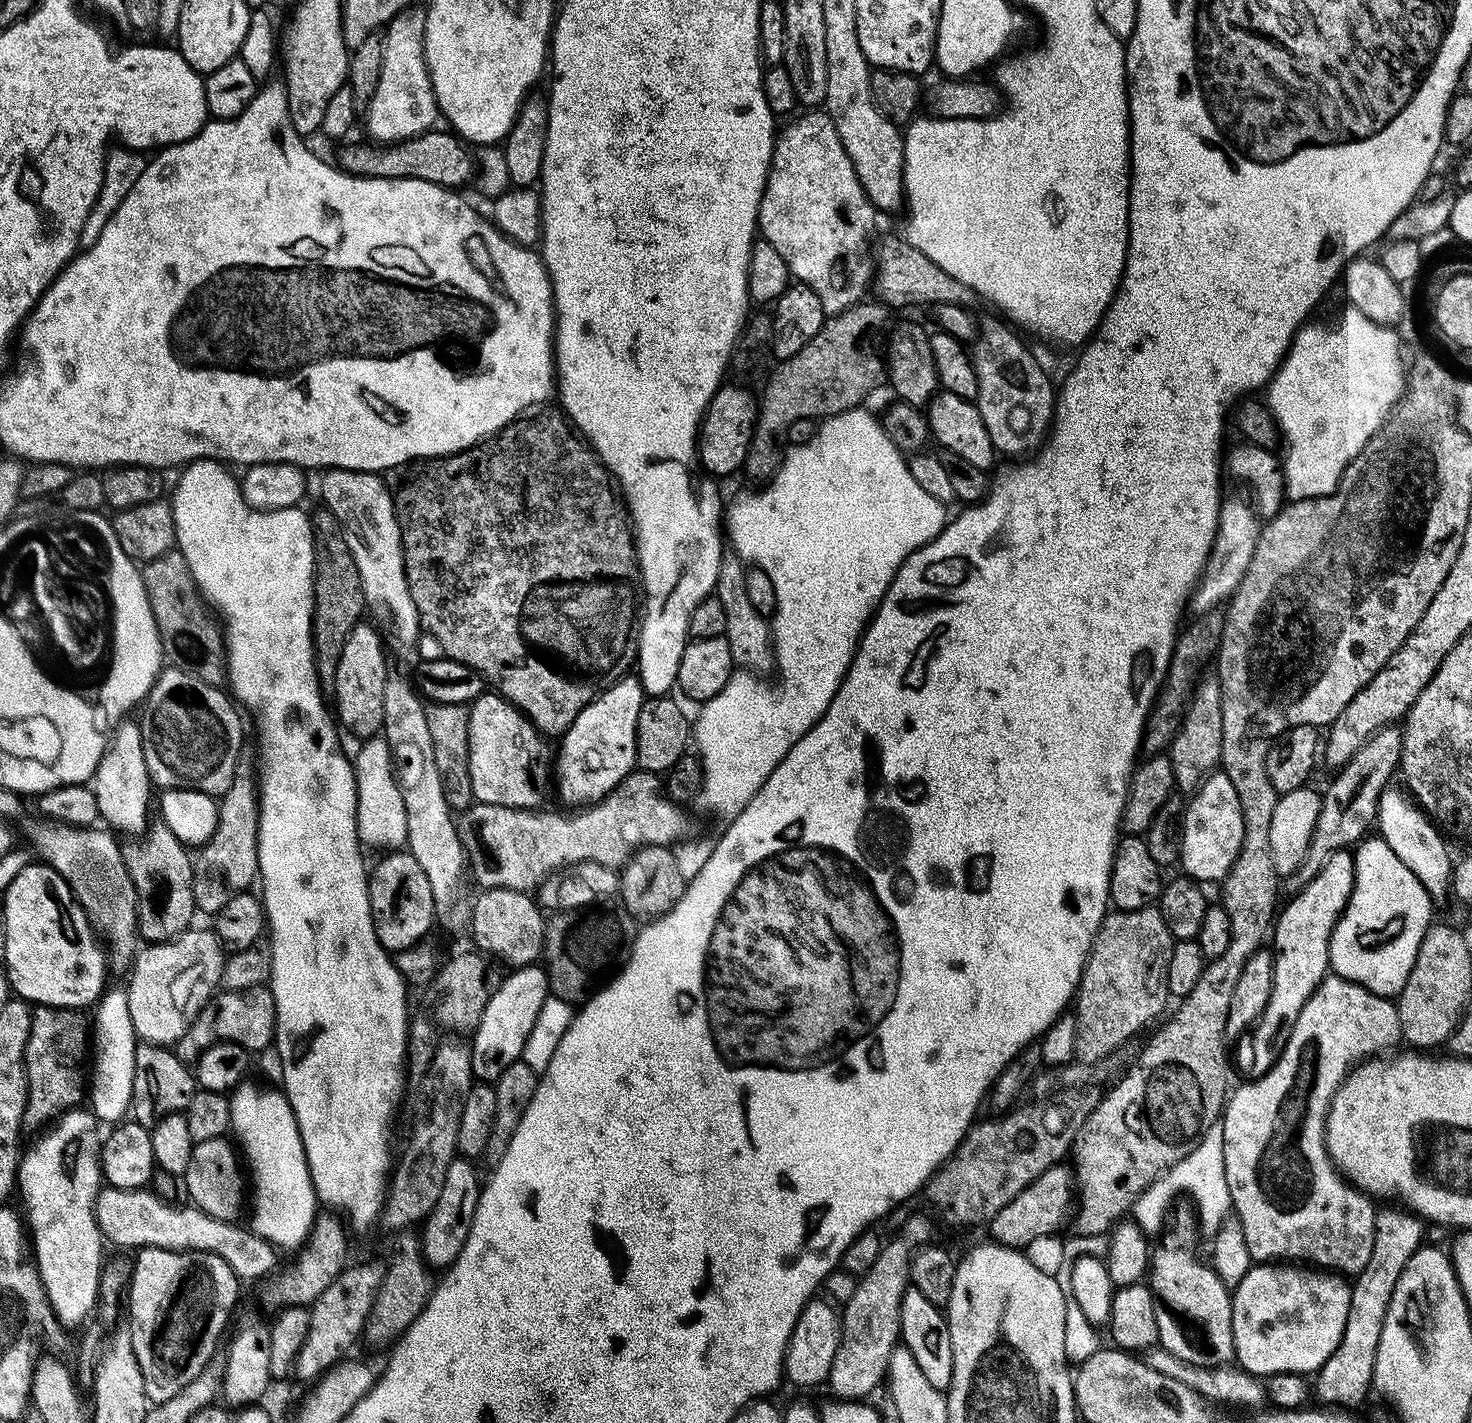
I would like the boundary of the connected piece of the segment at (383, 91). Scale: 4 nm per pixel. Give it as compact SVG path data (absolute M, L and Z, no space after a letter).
M423 7L405 8L383 29L382 74L378 74L378 86L366 102L368 113L362 116L373 141L397 144L399 140L409 140L429 131L435 125L432 123L438 120L436 95L424 57L424 14Z

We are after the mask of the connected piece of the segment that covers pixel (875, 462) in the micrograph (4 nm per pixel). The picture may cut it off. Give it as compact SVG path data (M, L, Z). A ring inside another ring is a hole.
M861 406L851 408L837 416L827 417L824 424L817 430L816 434L805 444L793 443L785 451L784 460L780 464L775 476L767 481L766 486L761 492L740 492L732 500L732 505L726 508L726 540L732 543L731 551L744 561L745 565L755 566L766 570L770 574L770 582L774 582L774 594L778 594L778 606L775 616L770 620L770 631L772 643L774 645L774 664L780 668L780 681L777 684L768 685L767 679L753 674L747 670L733 671L732 676L714 694L714 698L703 701L699 705L700 717L694 720L694 748L698 753L700 764L704 768L704 784L699 792L698 804L704 808L709 808L716 816L731 818L737 816L747 804L758 794L758 790L770 778L770 774L790 754L790 750L797 742L808 733L814 725L826 714L834 694L838 694L838 686L842 686L844 676L848 672L848 667L856 659L856 647L860 644L860 637L864 634L864 629L868 626L868 621L876 612L876 608L883 600L886 590L892 584L892 579L898 574L902 562L910 554L914 554L922 546L926 546L937 534L943 530L946 523L945 505L938 502L938 498L930 498L918 482L910 474L905 457L902 455L895 442L884 433L883 423L876 420L867 412L867 407Z

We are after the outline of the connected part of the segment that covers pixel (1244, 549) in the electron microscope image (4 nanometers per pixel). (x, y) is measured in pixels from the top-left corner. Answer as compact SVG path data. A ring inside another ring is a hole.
M1234 496L1228 499L1227 497L1221 503L1219 530L1214 546L1211 548L1211 554L1207 558L1200 581L1189 599L1189 609L1193 611L1193 615L1204 615L1215 611L1231 599L1237 586L1244 580L1246 570L1249 569L1250 558L1253 557L1254 547L1257 546L1260 537L1262 522L1251 503L1245 497L1242 498Z

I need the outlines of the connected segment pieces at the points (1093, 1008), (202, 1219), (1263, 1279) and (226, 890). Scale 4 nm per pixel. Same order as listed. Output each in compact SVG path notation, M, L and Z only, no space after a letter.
M1159 907L1129 912L1112 910L1104 917L1096 931L1092 948L1088 951L1088 961L1084 964L1080 987L1074 997L1076 1054L1079 1063L1096 1064L1099 1060L1106 1059L1111 1052L1118 1051L1131 1036L1138 1035L1155 1016L1165 1015L1164 1007L1170 1003L1166 966L1170 966L1173 943L1170 930L1166 930L1166 922L1162 922Z
M101 1187L96 1195L96 1221L100 1235L109 1245L139 1250L144 1247L162 1247L170 1251L209 1251L228 1262L240 1282L260 1280L267 1272L275 1273L278 1249L239 1223L228 1223L210 1217L195 1206L179 1208L167 1204L160 1196L144 1188Z
M1256 1264L1233 1289L1235 1359L1245 1372L1260 1378L1273 1372L1312 1374L1329 1360L1341 1341L1351 1285L1341 1275L1302 1268Z
M241 755L230 790L219 797L218 826L212 837L195 853L192 865L194 902L201 913L214 914L239 892L247 892L260 875L258 862L258 826L260 825L260 798L258 780L254 775L254 760Z

